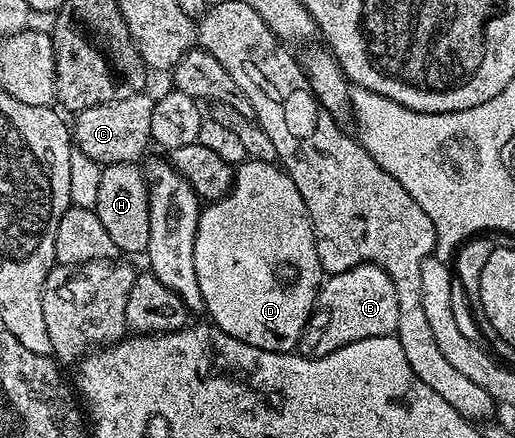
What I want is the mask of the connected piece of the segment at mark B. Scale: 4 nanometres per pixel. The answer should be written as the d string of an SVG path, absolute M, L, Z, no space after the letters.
M361 263L338 275L329 275L322 282L317 299L313 302L313 310L309 313L309 320L301 330L295 351L305 359L322 359L355 341L393 335L398 325L399 297L395 297L395 285L391 281L391 277L387 277L385 270L375 266L374 263Z

